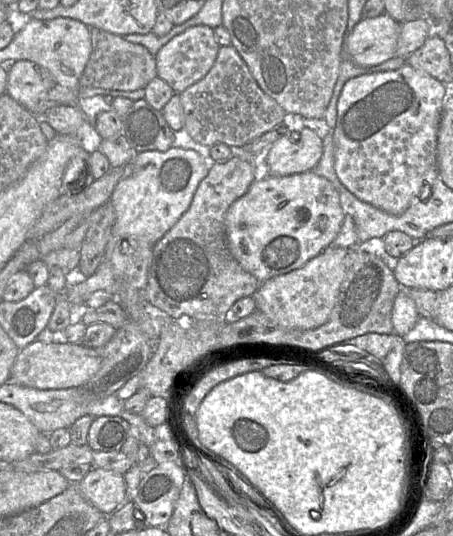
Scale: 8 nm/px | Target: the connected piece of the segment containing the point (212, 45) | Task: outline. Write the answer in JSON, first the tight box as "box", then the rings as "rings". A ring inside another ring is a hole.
{"box":[156,25,219,94],"rings":[[[206,25],[190,27],[176,35],[156,54],[157,76],[176,94],[180,94],[208,74],[216,61],[219,48],[212,28]]]}

